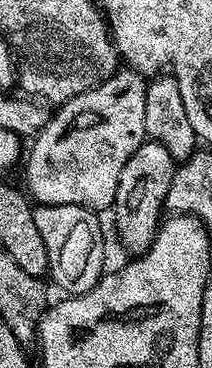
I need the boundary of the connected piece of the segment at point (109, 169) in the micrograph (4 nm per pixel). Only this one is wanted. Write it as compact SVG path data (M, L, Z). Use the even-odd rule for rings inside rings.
M119 69L115 71L111 79L105 79L104 82L96 84L92 89L80 93L75 99L69 99L68 102L61 104L61 106L55 110L58 111L55 115L53 112L53 114L47 118L46 124L42 126L41 131L33 136L31 143L34 144L32 144L31 147L29 144L28 154L24 159L24 164L26 163L26 183L24 182L24 187L35 204L44 207L48 205L80 205L81 207L91 209L99 209L98 207L106 207L106 209L113 208L116 189L120 185L120 169L124 169L128 157L132 157L136 153L136 149L140 149L140 145L147 142L146 130L144 129L144 97L146 96L146 84L147 80L139 71Z

